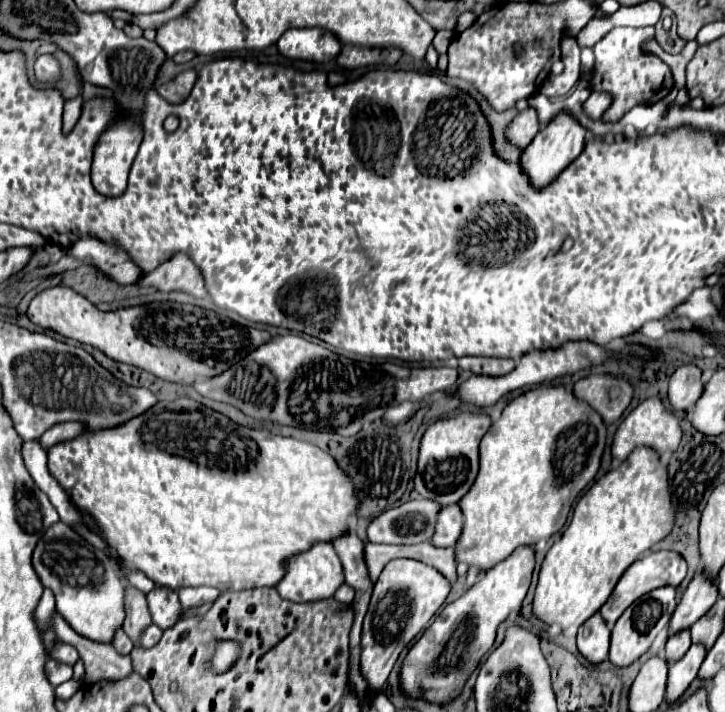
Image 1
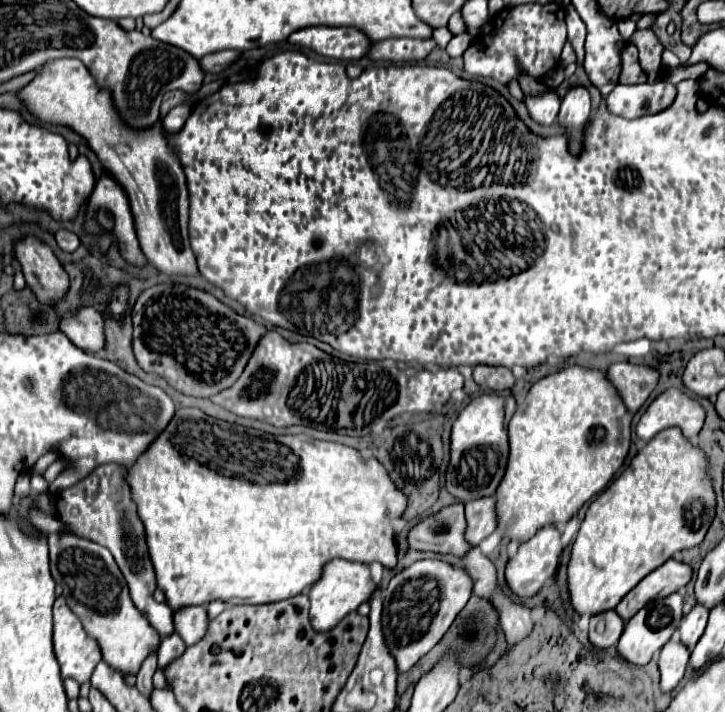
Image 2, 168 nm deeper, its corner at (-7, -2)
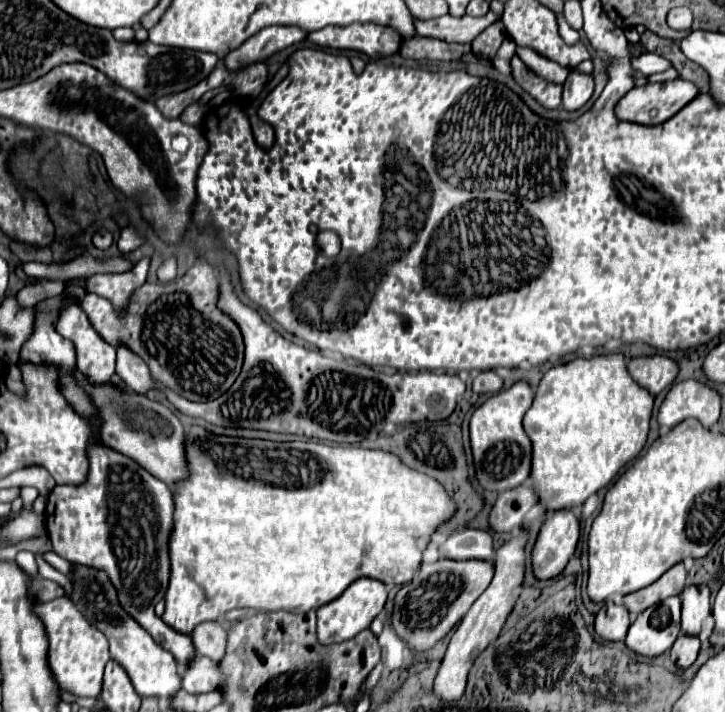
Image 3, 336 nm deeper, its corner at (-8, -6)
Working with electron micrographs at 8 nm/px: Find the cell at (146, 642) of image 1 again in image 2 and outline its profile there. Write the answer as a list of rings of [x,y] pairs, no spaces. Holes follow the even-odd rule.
[[[177,633],[169,635],[169,637],[163,637],[161,647],[159,647],[159,665],[167,665],[169,659],[175,659],[183,651],[185,651],[185,643]]]

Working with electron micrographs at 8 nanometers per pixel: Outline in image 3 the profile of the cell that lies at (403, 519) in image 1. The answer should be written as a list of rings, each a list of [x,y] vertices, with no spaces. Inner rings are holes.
[[[468,527],[448,537],[448,541],[440,549],[450,559],[492,559],[494,555],[492,533]]]

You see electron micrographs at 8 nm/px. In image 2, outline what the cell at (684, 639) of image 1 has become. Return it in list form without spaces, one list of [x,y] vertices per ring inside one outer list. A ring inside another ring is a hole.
[[[695,605],[681,621],[679,633],[681,633],[681,643],[685,647],[689,647],[689,651],[697,645],[697,641],[701,639],[705,625],[707,625],[707,615],[709,611],[703,605]]]

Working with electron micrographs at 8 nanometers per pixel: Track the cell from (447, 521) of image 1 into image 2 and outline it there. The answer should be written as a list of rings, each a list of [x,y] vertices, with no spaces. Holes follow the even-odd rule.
[[[493,497],[475,499],[465,505],[465,521],[467,521],[465,539],[473,547],[479,545],[485,537],[489,537],[497,527],[493,505],[495,505]]]

